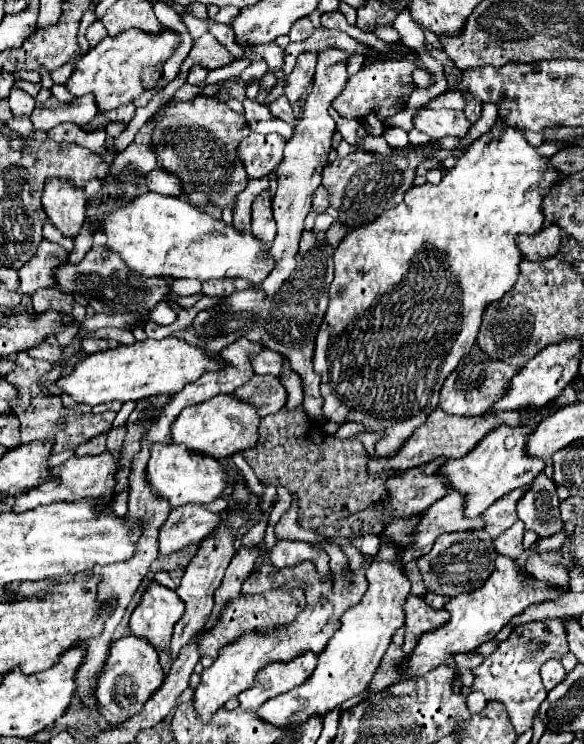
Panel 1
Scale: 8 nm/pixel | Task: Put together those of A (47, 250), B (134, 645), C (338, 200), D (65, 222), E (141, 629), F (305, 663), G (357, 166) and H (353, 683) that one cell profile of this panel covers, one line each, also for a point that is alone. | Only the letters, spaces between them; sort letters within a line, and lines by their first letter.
A
B
C G
D
E
F
H

